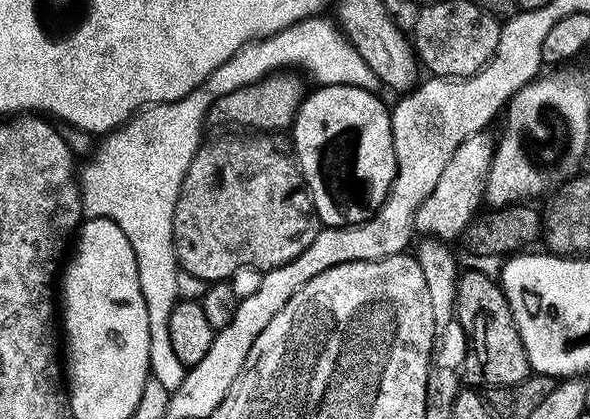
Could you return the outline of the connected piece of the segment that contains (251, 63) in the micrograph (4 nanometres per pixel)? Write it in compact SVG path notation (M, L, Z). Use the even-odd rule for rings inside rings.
M305 17L275 34L242 45L193 92L146 108L130 117L120 129L104 134L97 154L82 169L80 166L84 212L89 217L106 217L119 223L137 256L141 290L149 312L149 367L152 378L169 391L181 386L187 372L187 366L175 355L169 338L169 313L178 296L176 275L179 270L177 250L173 246L173 216L185 173L203 144L201 128L205 125L205 116L211 113L220 97L236 89L248 89L282 67L297 67L293 65L309 69L318 86L378 88L377 76L367 67L359 51L332 20L329 22L324 17Z

